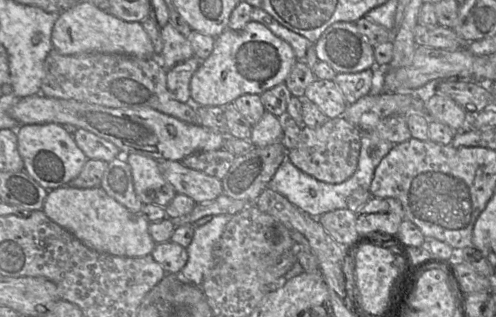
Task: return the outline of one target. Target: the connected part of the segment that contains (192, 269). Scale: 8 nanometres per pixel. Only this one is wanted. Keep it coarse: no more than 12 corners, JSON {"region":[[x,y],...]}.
{"region":[[231,216],[195,227],[186,248],[184,281],[201,287]]}

